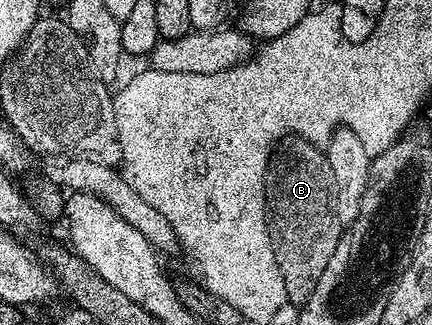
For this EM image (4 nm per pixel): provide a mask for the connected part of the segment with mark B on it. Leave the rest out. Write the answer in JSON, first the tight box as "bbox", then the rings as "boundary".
{"bbox":[267,137,345,305],"boundary":[[[287,137],[276,146],[270,163],[267,165],[267,228],[273,245],[277,265],[281,269],[281,281],[285,281],[288,304],[302,305],[313,293],[337,241],[343,235],[345,226],[337,217],[339,180],[331,167],[326,154],[316,144],[307,139]]]}

